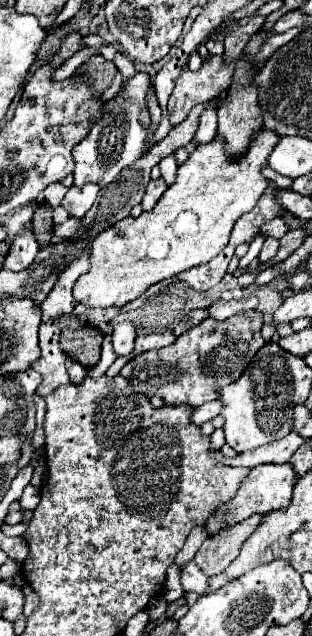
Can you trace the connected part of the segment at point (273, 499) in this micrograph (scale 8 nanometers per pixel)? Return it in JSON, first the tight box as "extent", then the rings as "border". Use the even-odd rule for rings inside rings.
{"extent":[207,464,295,534],"border":[[[263,464],[263,466],[255,466],[249,476],[241,482],[241,488],[237,492],[237,496],[233,500],[229,500],[219,512],[215,512],[209,520],[207,520],[207,532],[215,534],[219,532],[225,524],[237,524],[253,514],[269,514],[275,510],[283,510],[289,506],[291,502],[291,492],[295,486],[295,472],[291,468],[291,464]],[[227,512],[227,514],[225,514]]]}

